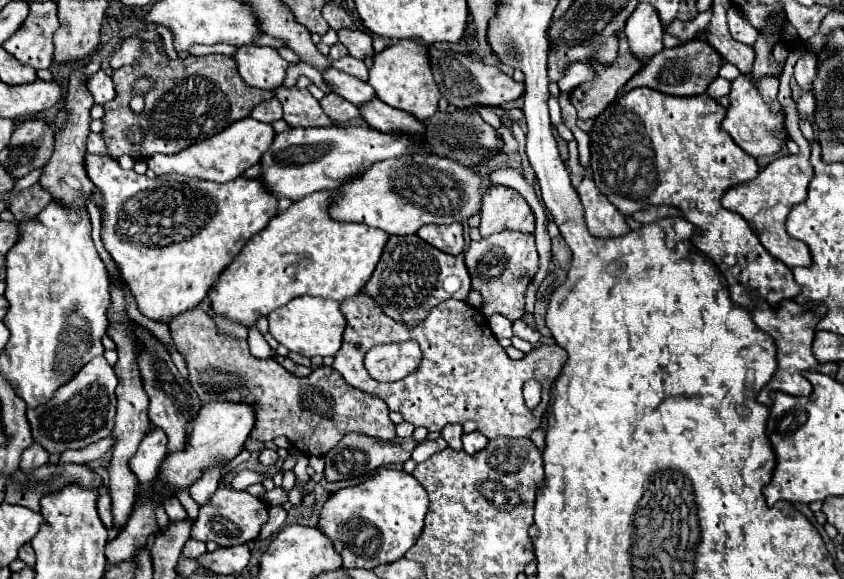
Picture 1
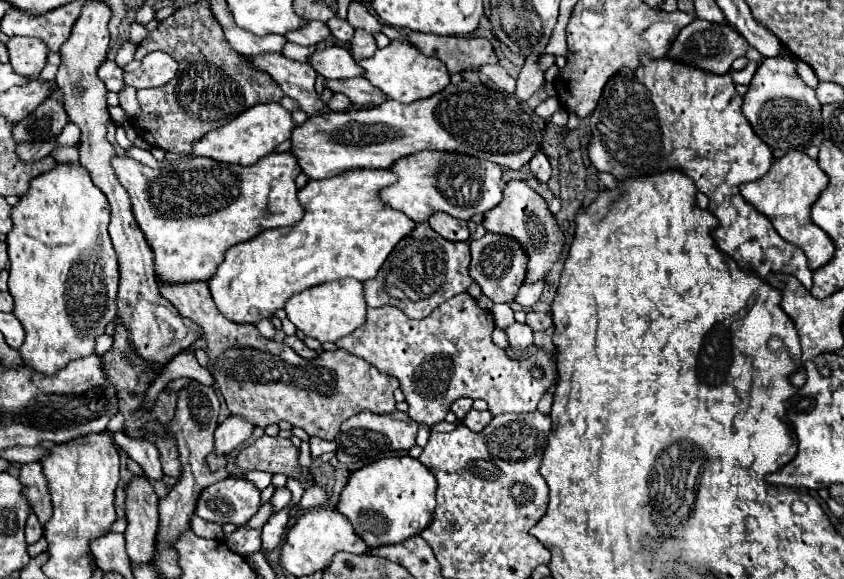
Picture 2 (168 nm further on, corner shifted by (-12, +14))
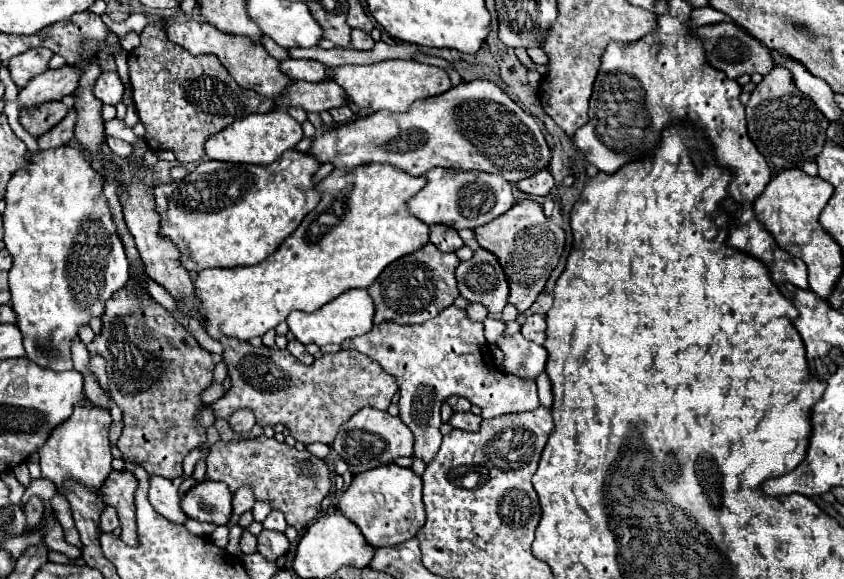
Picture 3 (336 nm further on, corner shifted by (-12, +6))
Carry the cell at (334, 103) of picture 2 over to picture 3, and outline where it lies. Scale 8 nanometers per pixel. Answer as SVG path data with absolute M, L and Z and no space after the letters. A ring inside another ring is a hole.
M339 106L339 108L331 108L331 110L329 110L329 114L333 116L333 120L335 120L337 124L345 124L345 122L349 122L349 120L353 118L353 110L351 110L349 106Z

